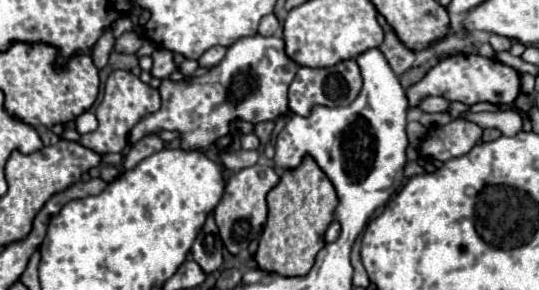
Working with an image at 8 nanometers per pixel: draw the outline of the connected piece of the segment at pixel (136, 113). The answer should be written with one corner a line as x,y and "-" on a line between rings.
113,71
105,83
105,95
103,101
97,105
95,115
99,119
99,127
93,133
81,135
79,137
79,145
105,155
105,153
121,153
123,147
127,145
127,137
129,131
135,123
139,123
145,115
159,111
161,107
161,97
157,89
151,89
147,83
139,81
139,77
135,77
129,71

